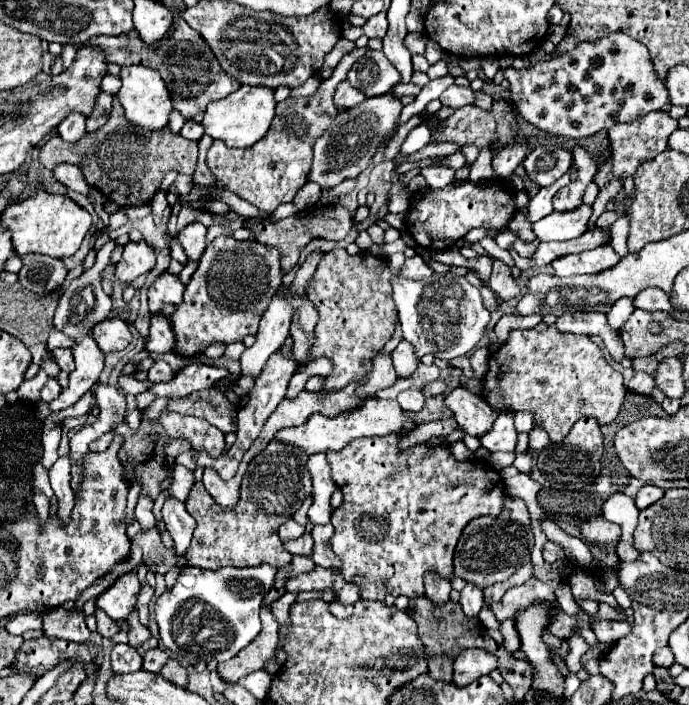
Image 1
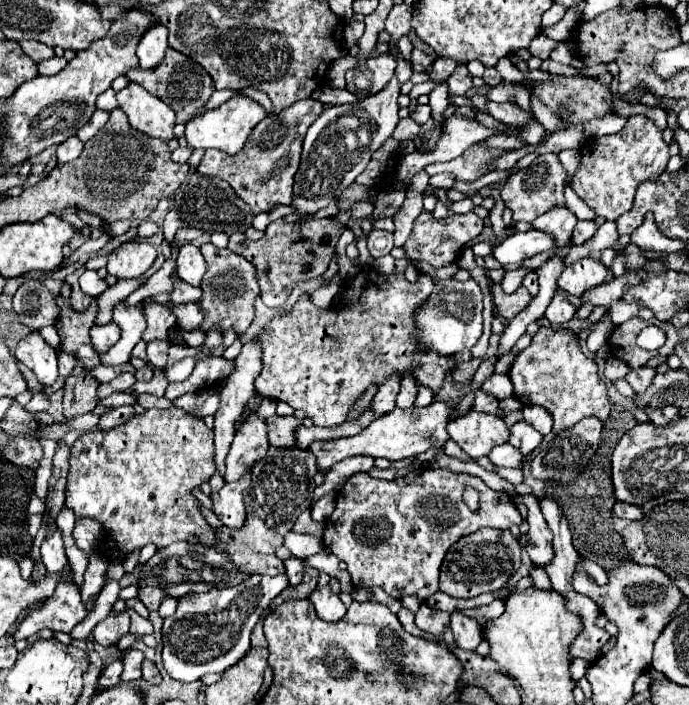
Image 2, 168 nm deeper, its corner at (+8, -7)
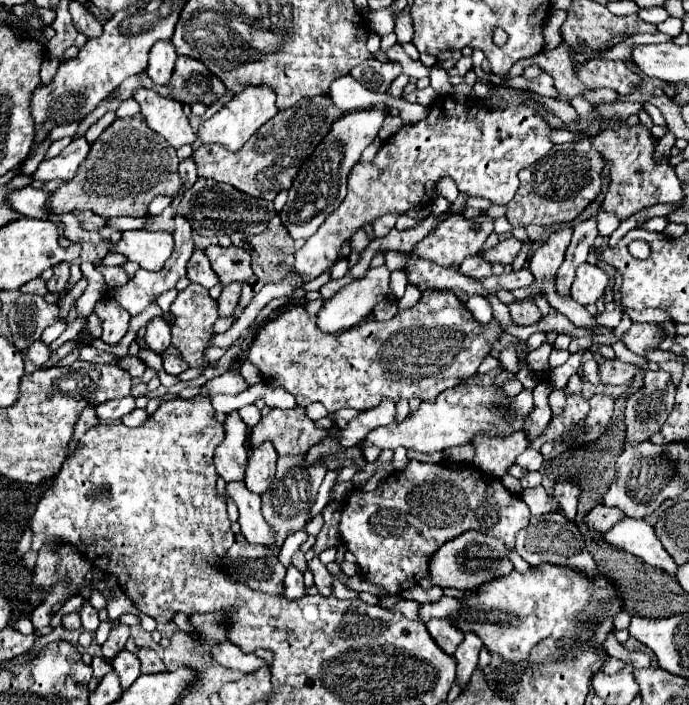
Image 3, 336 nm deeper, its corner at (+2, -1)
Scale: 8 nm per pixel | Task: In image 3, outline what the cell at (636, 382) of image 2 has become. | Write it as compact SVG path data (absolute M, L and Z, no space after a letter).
M621 361L599 363L599 381L605 385L623 385L631 381L635 373L637 373L637 367L629 363L621 363Z

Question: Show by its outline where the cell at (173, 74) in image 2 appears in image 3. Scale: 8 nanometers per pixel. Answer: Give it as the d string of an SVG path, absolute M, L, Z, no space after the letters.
M177 57L177 65L173 71L173 81L167 85L173 89L175 97L181 103L203 103L211 107L225 95L225 85L197 59Z

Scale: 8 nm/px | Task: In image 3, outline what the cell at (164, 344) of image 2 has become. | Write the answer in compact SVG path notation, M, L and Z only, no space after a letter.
M167 357L163 361L163 369L169 373L169 375L181 375L185 369L187 369L187 363L183 357Z

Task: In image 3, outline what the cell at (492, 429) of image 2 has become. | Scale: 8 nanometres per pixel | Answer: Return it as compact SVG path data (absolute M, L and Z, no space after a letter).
M513 433L511 437L477 437L475 459L473 463L489 473L491 477L501 479L507 475L509 467L515 465L515 459L529 447L525 433Z

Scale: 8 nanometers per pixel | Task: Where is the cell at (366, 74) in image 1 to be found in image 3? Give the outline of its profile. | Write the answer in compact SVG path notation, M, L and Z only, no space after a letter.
M367 61L363 65L357 65L351 73L365 89L375 91L375 93L387 93L389 85L393 83L395 77L401 75L401 67L397 63L389 61Z

